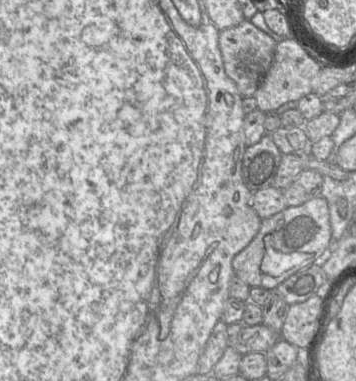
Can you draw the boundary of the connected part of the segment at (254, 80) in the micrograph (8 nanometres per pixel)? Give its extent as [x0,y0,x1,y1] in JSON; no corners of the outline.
[219,20,277,97]

